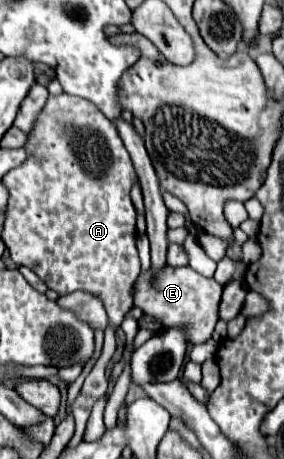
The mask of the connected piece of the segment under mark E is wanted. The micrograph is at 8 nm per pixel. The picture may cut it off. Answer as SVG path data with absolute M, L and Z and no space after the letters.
M165 266L161 270L145 270L139 274L135 282L133 306L141 308L147 316L161 320L163 328L183 328L185 338L189 338L191 344L201 344L211 338L217 324L221 290L221 284L217 284L213 278L197 274L191 266Z

